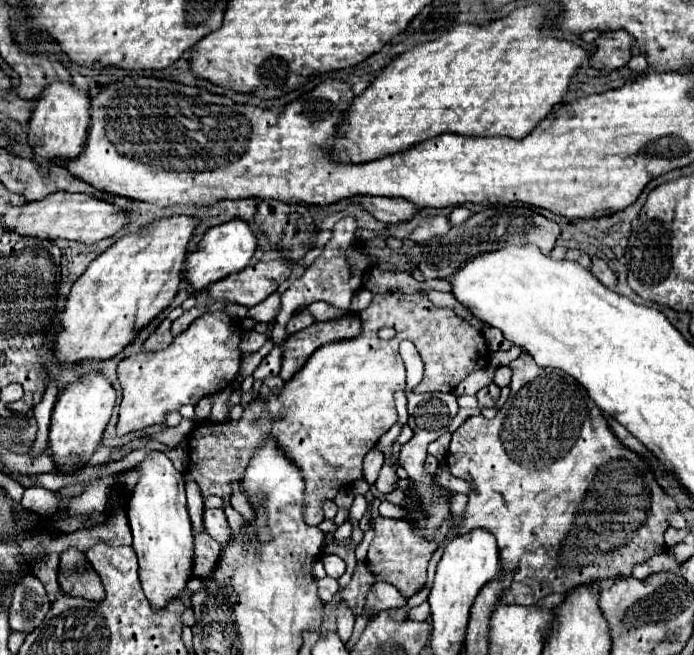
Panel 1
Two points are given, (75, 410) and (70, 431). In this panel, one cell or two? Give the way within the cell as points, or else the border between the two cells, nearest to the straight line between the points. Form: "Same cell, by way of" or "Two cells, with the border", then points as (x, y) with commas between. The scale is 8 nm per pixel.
Same cell, by way of (72, 420)

